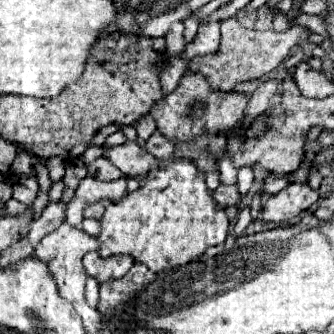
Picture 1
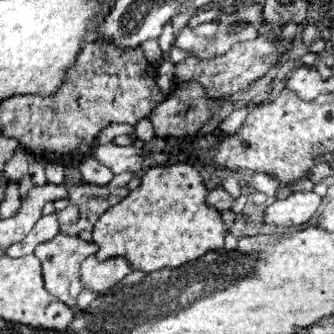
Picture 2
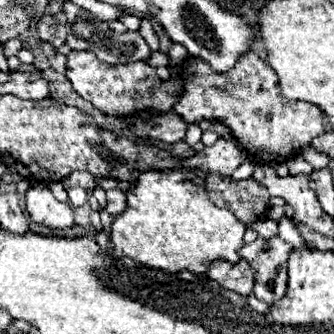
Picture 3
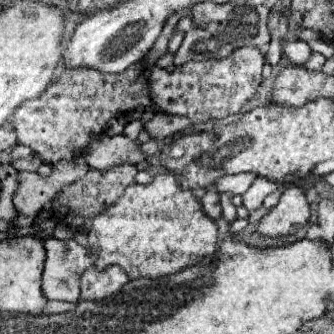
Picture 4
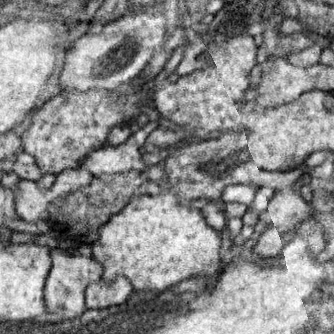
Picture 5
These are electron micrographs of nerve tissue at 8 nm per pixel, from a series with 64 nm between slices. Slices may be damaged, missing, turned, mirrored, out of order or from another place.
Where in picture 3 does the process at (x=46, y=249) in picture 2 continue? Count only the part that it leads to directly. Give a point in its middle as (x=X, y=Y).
(x=268, y=259)

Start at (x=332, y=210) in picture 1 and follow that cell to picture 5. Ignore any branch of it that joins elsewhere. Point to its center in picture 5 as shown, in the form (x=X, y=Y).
(x=312, y=232)

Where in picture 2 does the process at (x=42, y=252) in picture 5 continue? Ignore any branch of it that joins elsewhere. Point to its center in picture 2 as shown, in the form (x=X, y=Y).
(x=10, y=287)

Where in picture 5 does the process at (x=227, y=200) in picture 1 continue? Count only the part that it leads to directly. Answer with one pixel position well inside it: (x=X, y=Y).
(x=214, y=214)

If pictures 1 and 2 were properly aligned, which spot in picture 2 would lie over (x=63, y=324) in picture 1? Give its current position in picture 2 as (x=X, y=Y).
(x=59, y=322)

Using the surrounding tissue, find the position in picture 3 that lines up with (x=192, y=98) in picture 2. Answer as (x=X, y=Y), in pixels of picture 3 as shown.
(x=136, y=105)

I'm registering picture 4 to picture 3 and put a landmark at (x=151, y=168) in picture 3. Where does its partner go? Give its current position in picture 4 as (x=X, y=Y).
(x=180, y=164)

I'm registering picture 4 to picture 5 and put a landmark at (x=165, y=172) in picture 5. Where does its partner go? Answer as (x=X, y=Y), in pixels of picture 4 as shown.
(x=160, y=163)

